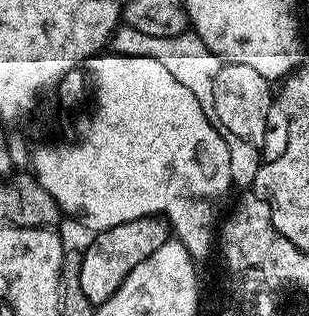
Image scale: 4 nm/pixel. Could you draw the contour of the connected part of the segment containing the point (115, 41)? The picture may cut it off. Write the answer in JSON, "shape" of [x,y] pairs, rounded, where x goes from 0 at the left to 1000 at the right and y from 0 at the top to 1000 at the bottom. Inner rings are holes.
{"shape":[[[382,82],[353,120],[350,149],[375,165],[382,177],[472,177],[502,184],[502,196],[518,196],[534,218],[550,228],[631,310],[644,310],[644,329],[670,367],[670,380],[696,399],[702,421],[735,449],[748,475],[783,465],[780,443],[764,437],[722,386],[709,383],[709,367],[696,354],[696,234],[709,234],[718,193],[638,117],[634,108],[602,108],[592,114],[557,114],[553,120],[489,120],[489,108],[450,108],[450,95]]]}

